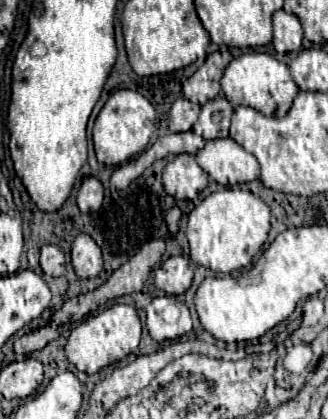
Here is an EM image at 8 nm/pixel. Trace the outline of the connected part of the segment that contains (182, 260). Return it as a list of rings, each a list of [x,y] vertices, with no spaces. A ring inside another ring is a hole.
[[[184,255],[168,257],[160,267],[154,271],[154,285],[168,295],[182,295],[192,285],[194,265]]]

